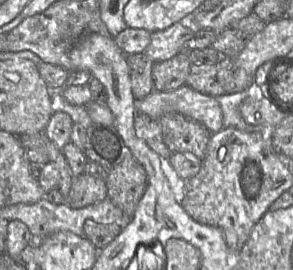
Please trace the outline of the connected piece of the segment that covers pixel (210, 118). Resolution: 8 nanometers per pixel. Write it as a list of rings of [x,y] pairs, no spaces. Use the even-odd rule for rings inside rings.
[[[189,85],[172,90],[154,90],[136,101],[136,112],[159,119],[168,113],[180,113],[204,125],[212,134],[224,128],[223,113],[215,97],[201,93]]]

